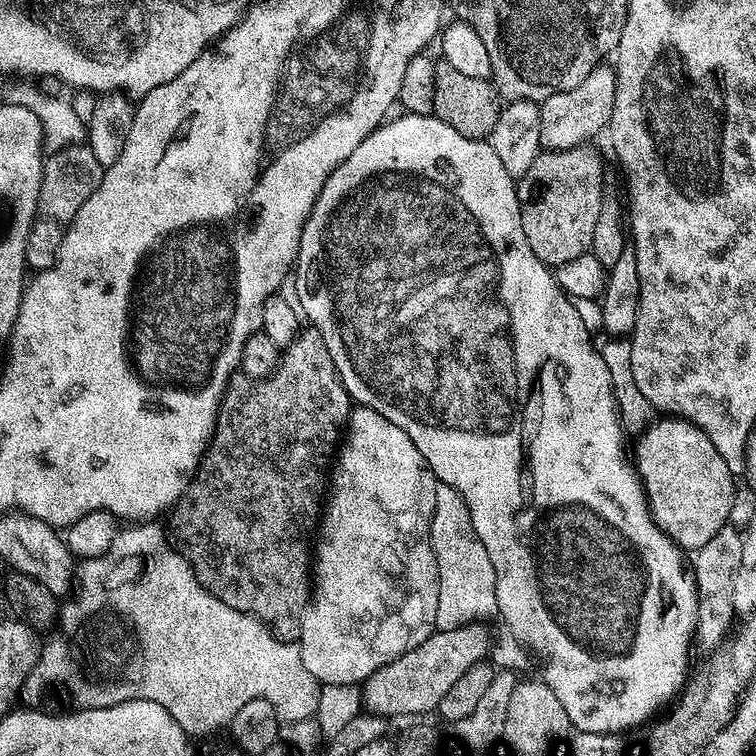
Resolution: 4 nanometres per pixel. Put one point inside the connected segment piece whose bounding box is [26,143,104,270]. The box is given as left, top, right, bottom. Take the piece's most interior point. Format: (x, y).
(70, 176)

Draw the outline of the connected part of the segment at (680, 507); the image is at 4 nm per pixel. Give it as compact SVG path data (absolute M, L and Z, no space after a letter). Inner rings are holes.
M672 414L653 419L635 443L634 469L653 523L677 548L700 549L729 523L732 499L736 496L734 478L726 470L722 454L714 450L714 442L706 438L701 428Z

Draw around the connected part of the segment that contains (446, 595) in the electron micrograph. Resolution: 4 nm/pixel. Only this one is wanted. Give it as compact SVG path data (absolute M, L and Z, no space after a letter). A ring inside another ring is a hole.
M437 483L434 490L434 514L430 522L430 542L438 566L438 610L434 614L435 631L458 630L458 626L472 624L486 616L497 615L496 610L496 575L490 554L482 546L482 538L474 534L474 522L470 510L450 486Z

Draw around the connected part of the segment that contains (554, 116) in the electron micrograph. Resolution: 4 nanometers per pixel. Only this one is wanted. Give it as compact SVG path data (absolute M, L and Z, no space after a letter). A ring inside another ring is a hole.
M598 67L586 74L586 78L582 78L574 90L550 94L550 98L539 101L542 118L541 145L548 150L573 148L591 141L591 136L603 133L610 122L616 101L616 74L615 67Z

